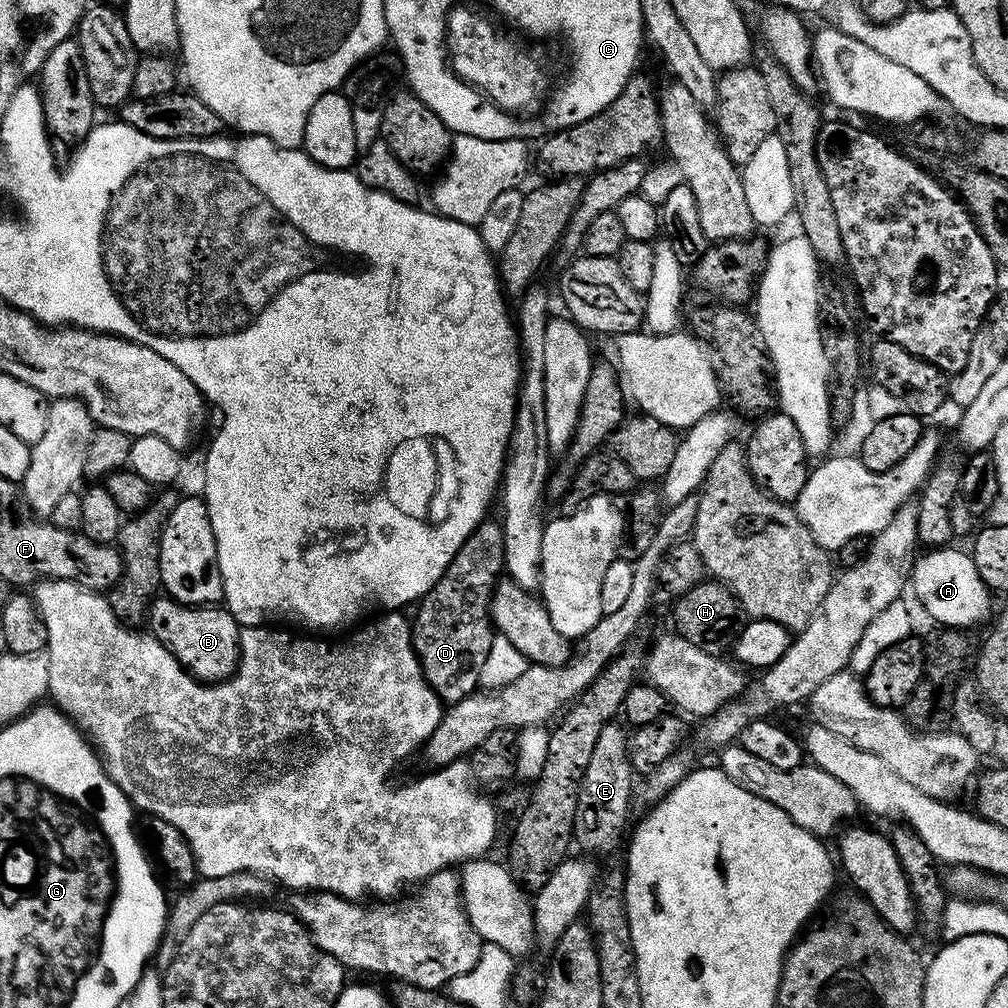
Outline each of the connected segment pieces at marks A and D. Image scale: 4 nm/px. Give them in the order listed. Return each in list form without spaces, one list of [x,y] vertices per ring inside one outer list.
[[[945,546],[925,553],[912,565],[910,588],[916,591],[921,606],[937,620],[937,625],[972,630],[975,624],[993,615],[993,597],[967,551],[959,552],[956,546]]]
[[[491,518],[481,520],[480,525],[462,542],[458,554],[446,566],[446,570],[434,582],[434,586],[426,595],[420,597],[415,605],[416,617],[411,617],[412,645],[416,657],[420,660],[424,681],[434,690],[434,694],[445,705],[457,704],[471,692],[480,688],[482,666],[486,662],[486,654],[490,654],[494,625],[490,615],[492,592],[504,572],[504,526],[496,524]]]

